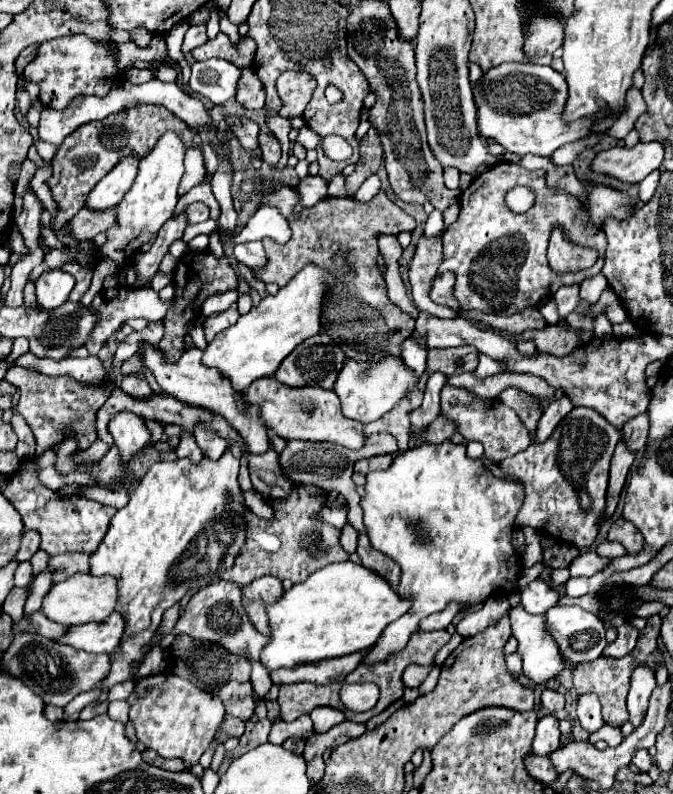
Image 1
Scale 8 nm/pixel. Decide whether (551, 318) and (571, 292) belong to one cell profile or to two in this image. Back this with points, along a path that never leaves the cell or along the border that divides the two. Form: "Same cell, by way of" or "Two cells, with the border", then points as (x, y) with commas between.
Two cells, with the border (551, 296), (553, 297), (553, 301), (555, 301), (555, 305), (557, 305), (557, 313), (563, 316)

